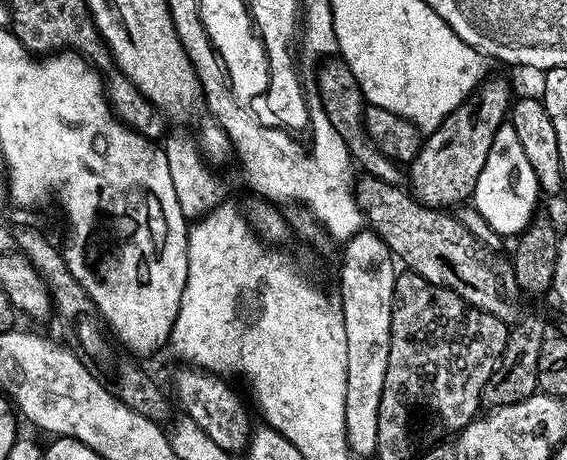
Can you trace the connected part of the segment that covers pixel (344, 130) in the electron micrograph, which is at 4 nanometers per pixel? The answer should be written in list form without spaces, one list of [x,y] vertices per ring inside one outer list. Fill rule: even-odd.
[[[336,55],[328,56],[319,64],[316,84],[319,87],[319,97],[322,99],[323,108],[326,109],[326,117],[330,117],[330,125],[334,125],[338,137],[342,137],[342,141],[346,141],[346,149],[352,157],[353,164],[363,174],[378,177],[378,181],[399,184],[402,179],[401,164],[396,163],[390,157],[386,157],[370,141],[364,128],[364,108],[366,106],[364,95],[361,93],[357,78],[350,72],[343,59]]]

